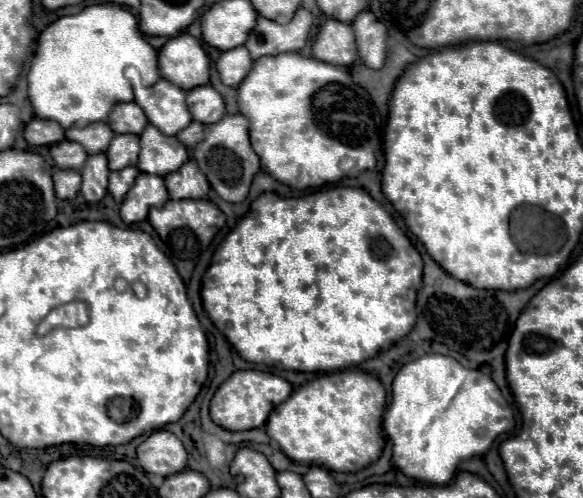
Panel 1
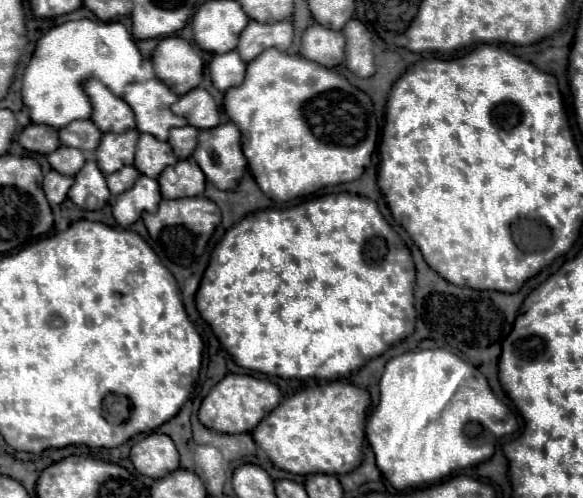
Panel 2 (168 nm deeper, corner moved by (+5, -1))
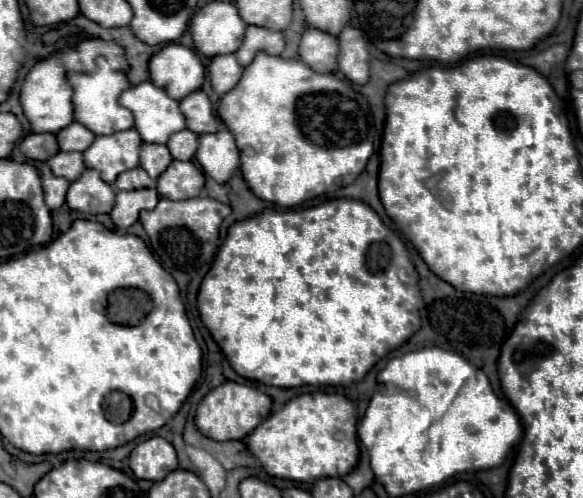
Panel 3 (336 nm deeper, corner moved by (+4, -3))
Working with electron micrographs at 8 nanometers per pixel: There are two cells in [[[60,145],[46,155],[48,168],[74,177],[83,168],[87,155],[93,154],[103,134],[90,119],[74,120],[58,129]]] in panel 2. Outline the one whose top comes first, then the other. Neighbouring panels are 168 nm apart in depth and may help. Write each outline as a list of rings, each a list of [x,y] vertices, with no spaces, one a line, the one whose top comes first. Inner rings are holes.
[[[90,119],[74,120],[64,128],[58,129],[60,145],[63,147],[78,148],[85,154],[91,155],[97,149],[97,145],[103,134]]]
[[[59,145],[59,148],[51,154],[46,155],[49,169],[71,177],[80,172],[80,168],[83,168],[86,159],[87,154],[84,151],[73,147],[63,147],[62,145]]]

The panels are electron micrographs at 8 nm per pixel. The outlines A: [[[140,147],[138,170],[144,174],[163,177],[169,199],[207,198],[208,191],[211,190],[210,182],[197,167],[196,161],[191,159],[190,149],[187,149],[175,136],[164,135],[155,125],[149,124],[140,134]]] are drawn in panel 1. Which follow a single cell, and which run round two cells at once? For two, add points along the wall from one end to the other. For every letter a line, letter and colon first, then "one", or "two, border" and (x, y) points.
A: two, border (190, 159), (177, 170), (173, 170), (163, 177)

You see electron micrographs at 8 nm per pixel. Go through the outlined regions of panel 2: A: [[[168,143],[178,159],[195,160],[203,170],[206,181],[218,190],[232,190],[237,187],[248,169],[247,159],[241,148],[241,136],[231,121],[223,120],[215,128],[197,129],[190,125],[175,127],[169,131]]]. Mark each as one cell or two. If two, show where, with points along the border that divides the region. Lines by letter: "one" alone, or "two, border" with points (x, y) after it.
A: two, border (200, 129), (197, 134), (197, 145), (192, 151), (191, 157)

